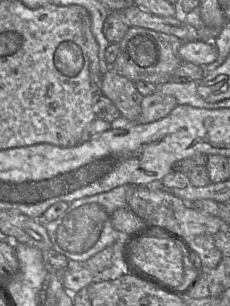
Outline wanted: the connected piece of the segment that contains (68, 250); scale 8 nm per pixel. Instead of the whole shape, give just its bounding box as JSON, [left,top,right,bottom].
[46,185,130,262]

